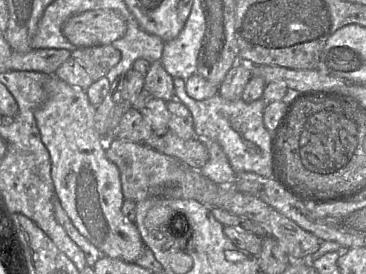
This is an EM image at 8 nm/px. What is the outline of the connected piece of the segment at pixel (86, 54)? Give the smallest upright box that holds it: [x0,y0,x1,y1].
[71,44,121,82]

